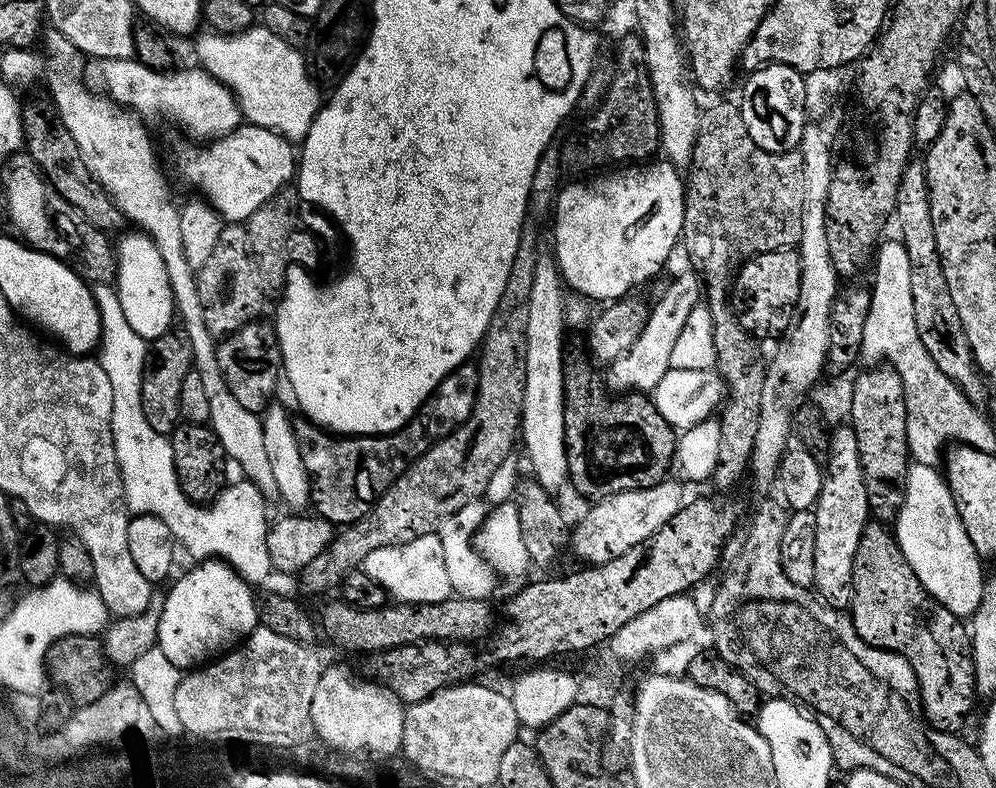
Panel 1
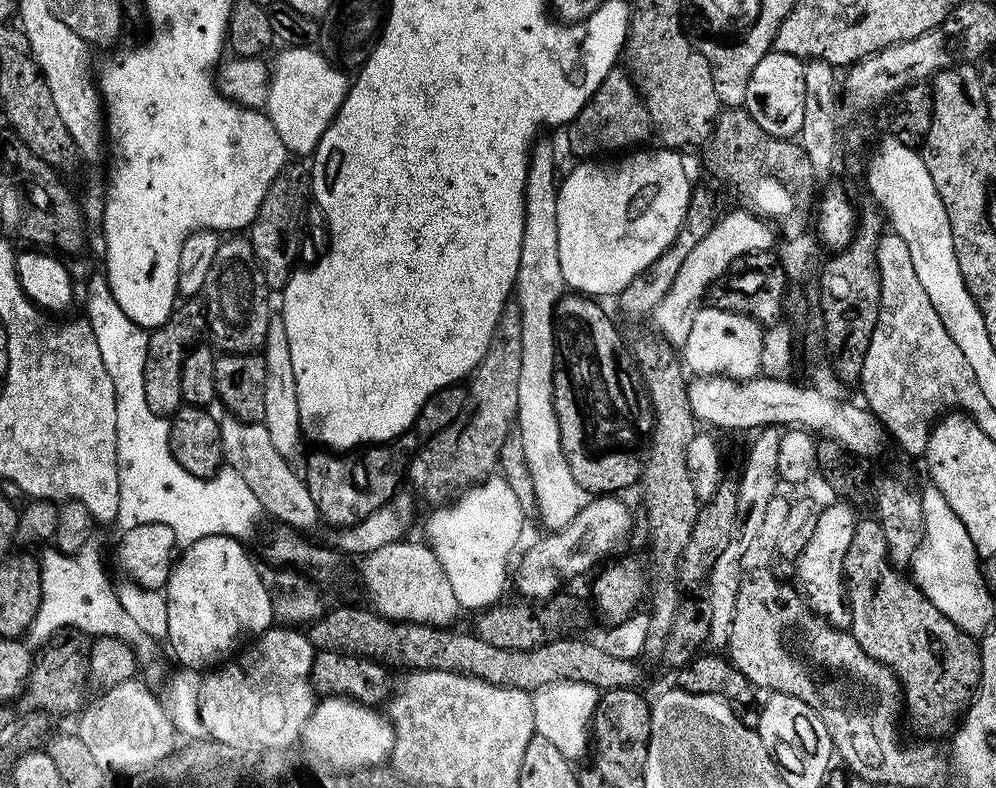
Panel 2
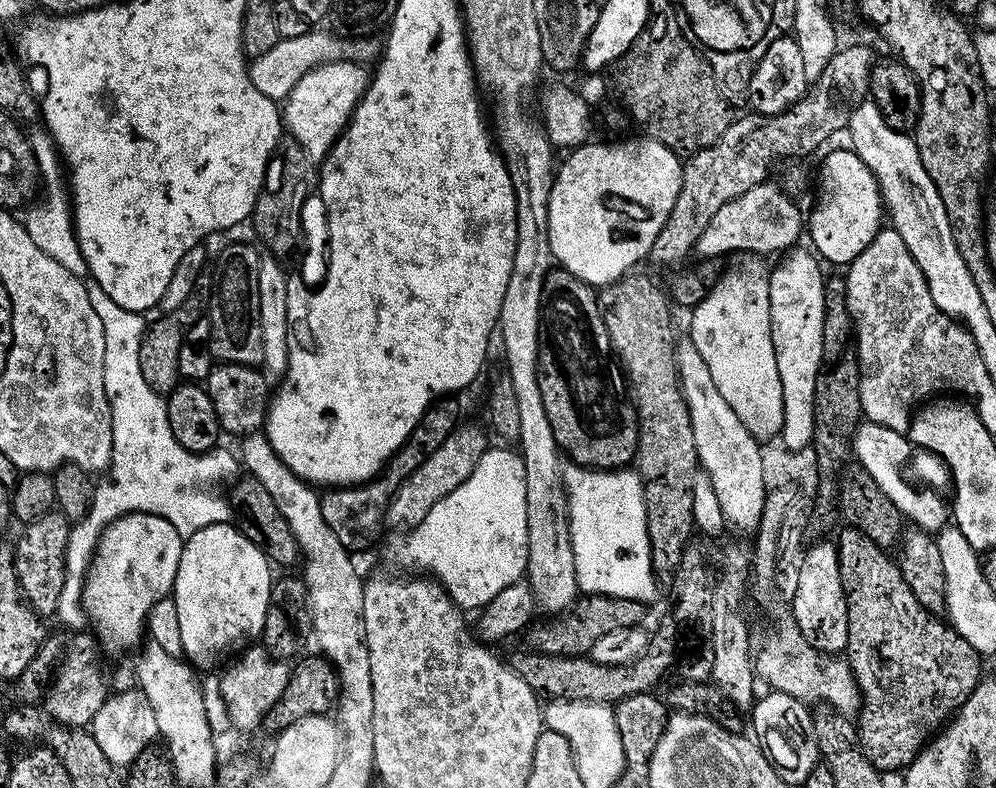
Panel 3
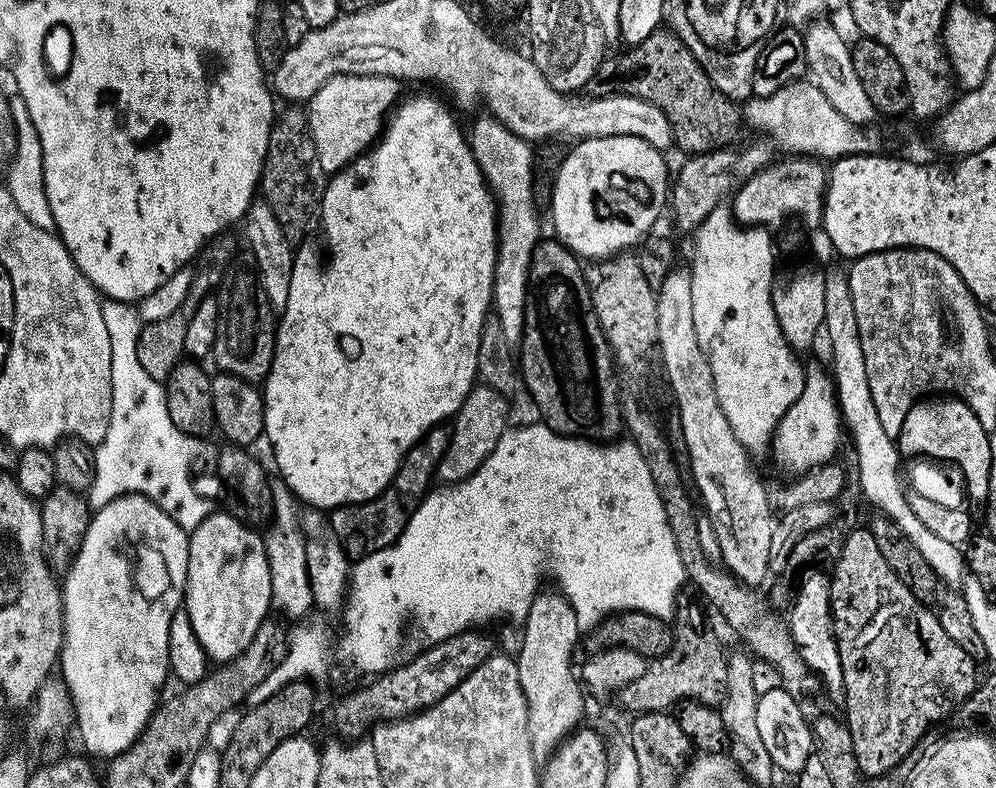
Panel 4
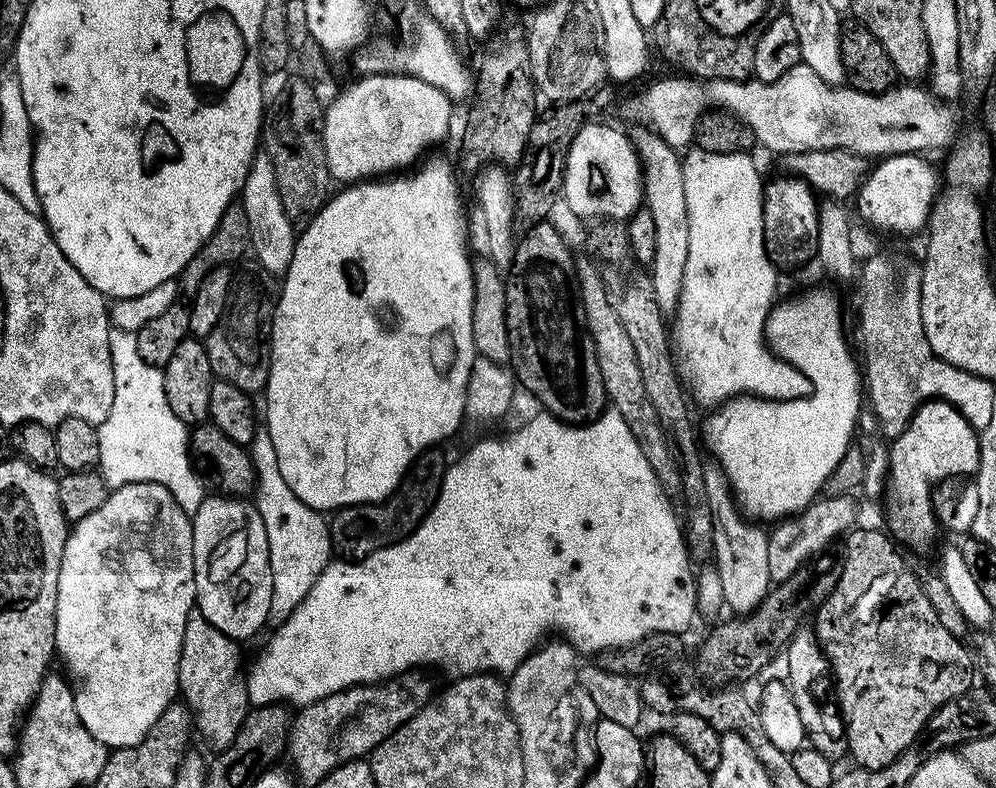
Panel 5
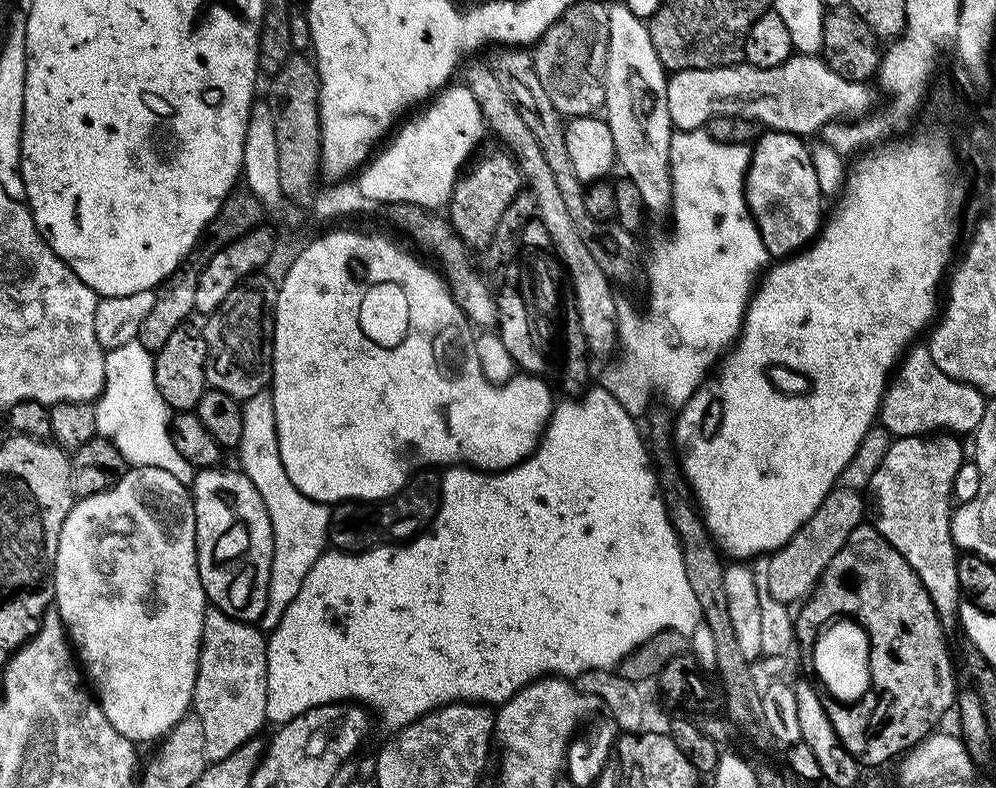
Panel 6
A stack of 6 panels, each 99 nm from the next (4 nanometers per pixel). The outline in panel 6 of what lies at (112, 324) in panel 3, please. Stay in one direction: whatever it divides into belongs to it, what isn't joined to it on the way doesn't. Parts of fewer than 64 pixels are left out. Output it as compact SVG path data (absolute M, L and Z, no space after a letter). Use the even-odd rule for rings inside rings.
M135 339L126 342L126 346L107 349L104 365L104 388L94 404L97 433L110 441L129 465L166 470L182 483L191 485L194 467L178 454L174 442L170 442L170 409L162 394L158 394L158 386L154 382L153 353Z

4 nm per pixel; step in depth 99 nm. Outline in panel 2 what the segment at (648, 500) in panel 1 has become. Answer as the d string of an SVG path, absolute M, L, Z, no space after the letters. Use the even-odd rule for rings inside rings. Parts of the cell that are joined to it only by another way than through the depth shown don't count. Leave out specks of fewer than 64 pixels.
M600 494L589 499L584 508L568 523L565 528L559 528L544 534L537 542L536 548L532 548L524 556L520 564L520 577L516 580L516 588L521 592L523 599L528 602L543 602L561 591L560 583L563 580L572 580L583 572L588 572L603 556L608 556L628 536L632 528L632 512L620 501L616 494Z

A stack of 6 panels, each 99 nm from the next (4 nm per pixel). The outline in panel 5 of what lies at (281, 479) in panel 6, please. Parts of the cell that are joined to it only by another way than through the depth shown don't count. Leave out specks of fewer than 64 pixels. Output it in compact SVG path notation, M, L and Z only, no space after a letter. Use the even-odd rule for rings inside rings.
M266 428L257 429L250 453L256 471L254 503L262 518L262 526L266 526L266 542L270 550L272 593L267 627L274 630L294 614L302 598L310 594L310 586L318 582L318 574L322 574L324 567L333 559L332 533L325 513L306 506L306 502L290 490L286 478L282 478L278 454L274 454L274 442L270 442Z

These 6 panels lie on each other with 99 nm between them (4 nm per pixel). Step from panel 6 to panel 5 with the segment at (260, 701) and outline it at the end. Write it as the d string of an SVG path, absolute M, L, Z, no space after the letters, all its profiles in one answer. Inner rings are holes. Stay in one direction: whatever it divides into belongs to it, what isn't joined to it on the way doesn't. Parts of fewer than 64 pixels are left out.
M193 610L188 616L178 672L178 692L183 703L192 710L199 735L201 732L216 750L223 750L234 742L250 711L249 685L246 683L246 672L245 676L243 672L244 660L240 657L240 648L237 641L222 634L222 630L210 626L199 610Z

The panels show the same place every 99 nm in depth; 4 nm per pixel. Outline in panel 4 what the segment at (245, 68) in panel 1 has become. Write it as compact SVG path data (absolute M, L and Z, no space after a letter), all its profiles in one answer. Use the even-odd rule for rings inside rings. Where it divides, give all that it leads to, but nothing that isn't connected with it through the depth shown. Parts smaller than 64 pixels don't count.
M346 74L325 82L307 101L308 125L318 150L318 162L326 174L335 174L352 159L367 153L382 132L380 119L389 115L390 109L401 99L401 81L393 76L367 76Z

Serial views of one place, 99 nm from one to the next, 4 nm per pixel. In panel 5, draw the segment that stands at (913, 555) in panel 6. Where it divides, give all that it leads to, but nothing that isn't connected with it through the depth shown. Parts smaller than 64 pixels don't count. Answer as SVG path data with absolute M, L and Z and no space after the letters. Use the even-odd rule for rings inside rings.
M929 400L927 404L921 404L906 430L895 436L888 448L887 531L901 545L922 547L932 536L932 524L934 528L932 487L951 476L975 477L979 469L980 438L970 422L966 422L960 411L945 400Z

